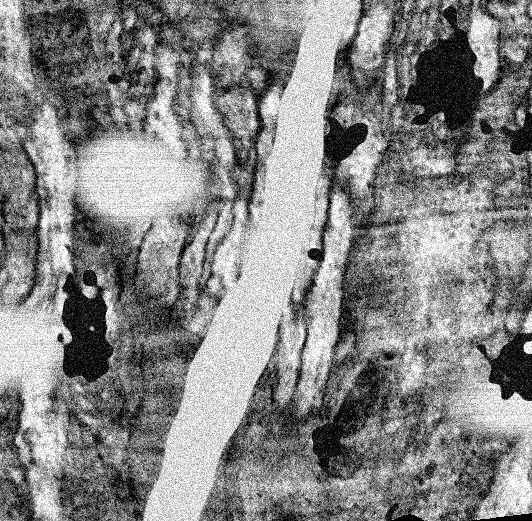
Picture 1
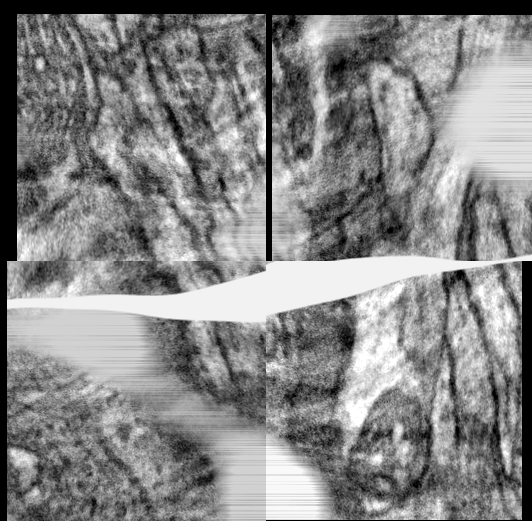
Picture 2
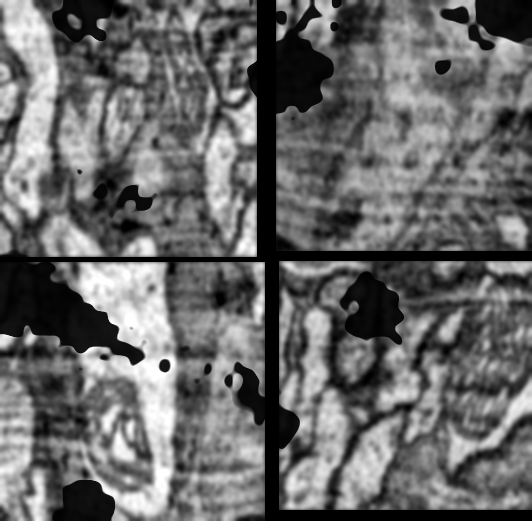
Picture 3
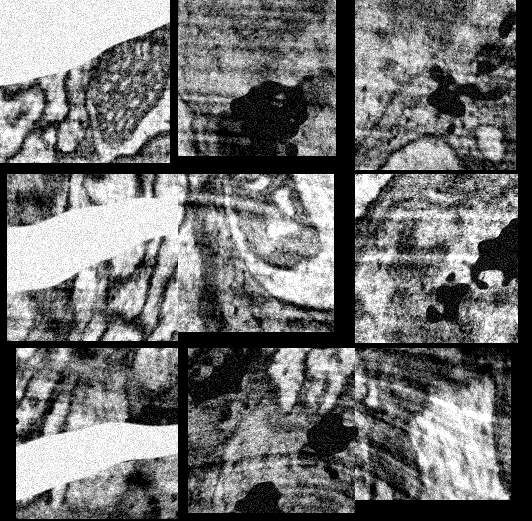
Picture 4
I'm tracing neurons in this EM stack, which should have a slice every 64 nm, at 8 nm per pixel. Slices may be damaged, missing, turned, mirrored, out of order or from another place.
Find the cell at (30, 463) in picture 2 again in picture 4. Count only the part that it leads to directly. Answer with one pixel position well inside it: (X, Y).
(490, 137)

